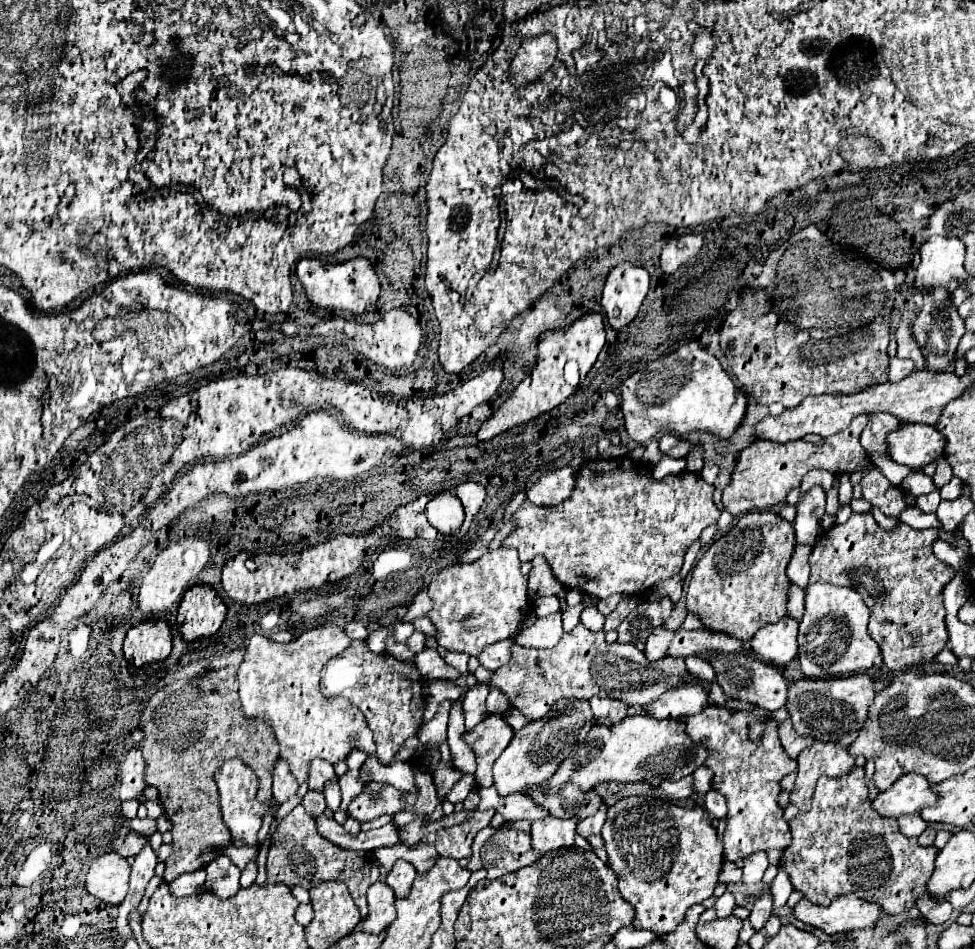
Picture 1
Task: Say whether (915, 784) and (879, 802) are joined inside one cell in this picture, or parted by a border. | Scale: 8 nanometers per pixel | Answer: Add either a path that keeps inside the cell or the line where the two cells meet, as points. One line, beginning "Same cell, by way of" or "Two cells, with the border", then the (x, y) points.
Same cell, by way of (900, 799), (879, 800)

